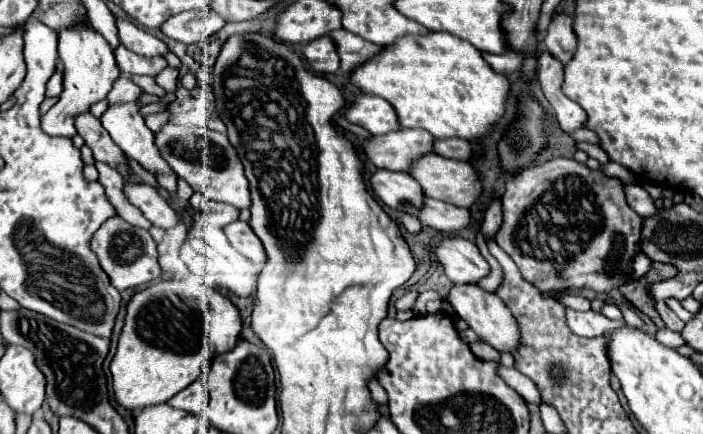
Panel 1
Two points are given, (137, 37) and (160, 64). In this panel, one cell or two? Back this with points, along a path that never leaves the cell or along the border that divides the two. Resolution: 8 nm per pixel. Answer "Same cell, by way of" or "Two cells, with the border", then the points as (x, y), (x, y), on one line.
Two cells, with the border (121, 44), (124, 45), (126, 49), (129, 49), (130, 51), (137, 53), (138, 55), (143, 55), (144, 57), (165, 57)

